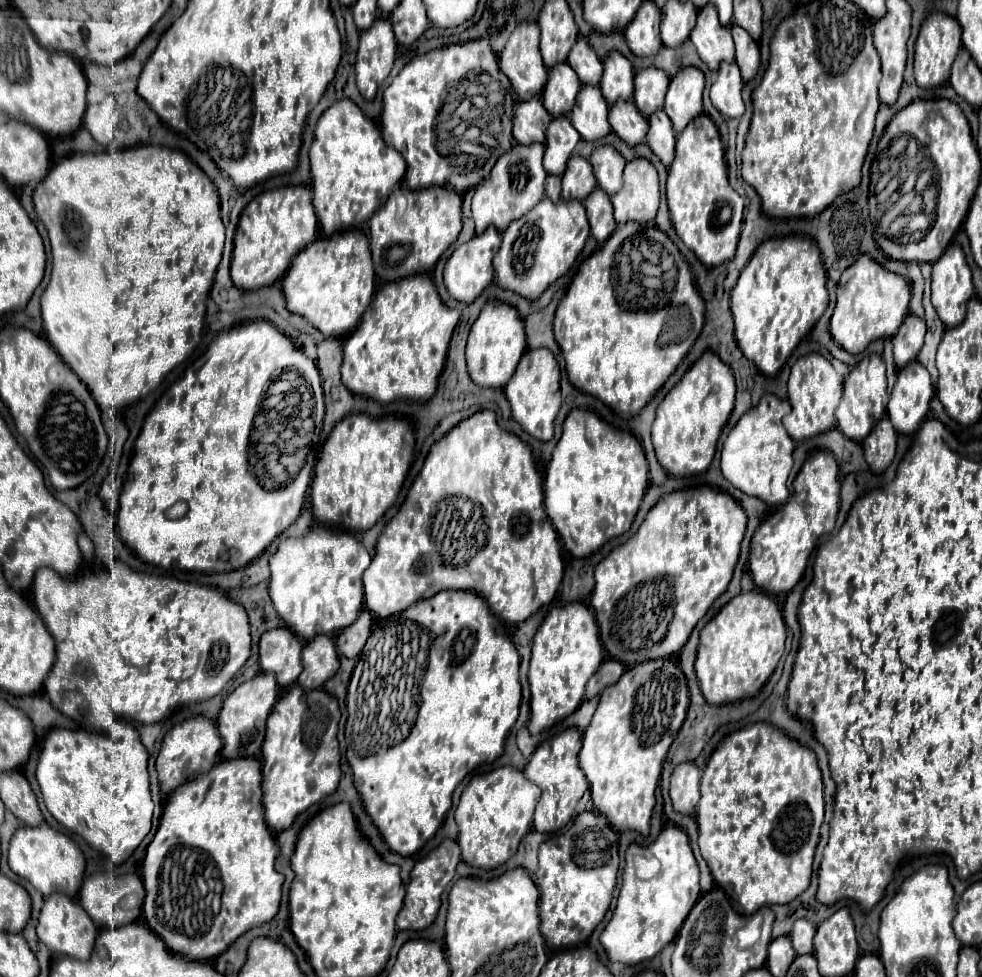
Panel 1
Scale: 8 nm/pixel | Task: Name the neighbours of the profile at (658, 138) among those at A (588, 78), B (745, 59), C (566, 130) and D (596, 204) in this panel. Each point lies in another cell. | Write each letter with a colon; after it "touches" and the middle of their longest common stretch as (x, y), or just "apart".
A: apart
B: apart
C: apart
D: apart

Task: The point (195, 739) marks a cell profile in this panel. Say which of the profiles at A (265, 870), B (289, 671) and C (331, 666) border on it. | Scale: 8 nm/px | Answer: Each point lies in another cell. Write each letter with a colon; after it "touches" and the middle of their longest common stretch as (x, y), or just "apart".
A: touches (189, 780)
B: apart
C: apart

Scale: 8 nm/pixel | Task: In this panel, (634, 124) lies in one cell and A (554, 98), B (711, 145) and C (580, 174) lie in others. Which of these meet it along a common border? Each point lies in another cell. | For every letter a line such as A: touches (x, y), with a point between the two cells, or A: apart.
A: apart
B: apart
C: apart

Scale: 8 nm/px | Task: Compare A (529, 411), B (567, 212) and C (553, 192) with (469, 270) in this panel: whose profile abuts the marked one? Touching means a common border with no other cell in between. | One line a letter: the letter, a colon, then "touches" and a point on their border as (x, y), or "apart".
A: apart
B: touches (494, 257)
C: apart

